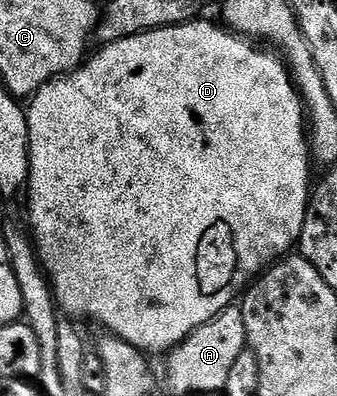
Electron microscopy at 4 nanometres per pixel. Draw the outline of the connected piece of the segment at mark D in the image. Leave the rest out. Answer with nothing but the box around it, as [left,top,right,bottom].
[26,18,312,354]

